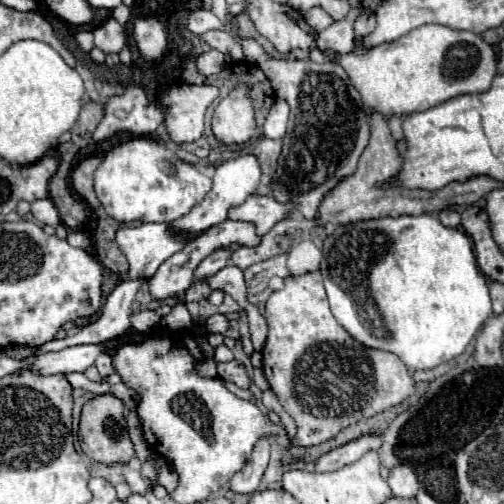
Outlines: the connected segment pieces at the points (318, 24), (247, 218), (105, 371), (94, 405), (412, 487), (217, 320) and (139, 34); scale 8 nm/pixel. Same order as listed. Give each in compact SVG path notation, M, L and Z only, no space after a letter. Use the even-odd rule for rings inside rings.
M310 8L310 10L304 14L304 18L306 18L306 22L308 22L316 32L320 32L320 30L324 30L324 28L328 28L328 26L332 24L330 16L328 16L322 8Z
M250 196L244 204L230 208L228 218L254 224L256 234L264 236L278 220L288 216L292 204L278 204L270 196Z
M100 354L100 356L96 358L96 368L98 368L100 376L108 376L108 374L112 374L112 372L114 372L114 368L112 368L110 354Z
M100 394L92 400L88 400L82 406L82 416L80 416L80 430L78 430L78 440L84 450L84 454L96 462L102 464L118 464L118 462L128 462L134 456L134 446L128 438L126 432L126 420L124 420L124 404L112 394Z
M396 464L390 470L388 484L390 484L394 496L400 496L400 498L414 498L420 488L418 478L416 478L412 466L408 466L408 464Z
M214 314L214 316L210 316L206 320L206 330L208 332L220 332L220 334L224 334L226 328L228 328L228 320L226 320L224 314Z
M142 18L134 24L134 40L146 60L158 60L168 46L164 26L154 18Z

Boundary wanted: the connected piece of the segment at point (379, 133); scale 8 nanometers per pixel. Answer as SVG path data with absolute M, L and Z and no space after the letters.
M374 112L370 116L370 144L366 148L366 152L362 154L362 160L358 162L358 170L348 176L342 178L320 202L318 208L318 216L316 222L318 224L350 224L350 222L360 222L360 220L370 220L370 218L382 218L382 216L390 216L390 218L398 218L404 214L426 214L432 212L432 192L426 190L404 190L404 188L376 188L378 182L388 180L390 176L394 176L400 170L400 154L396 148L396 142L390 134L388 122L380 112Z

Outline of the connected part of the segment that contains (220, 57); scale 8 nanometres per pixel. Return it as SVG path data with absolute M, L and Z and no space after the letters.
M209 50L197 60L198 71L206 76L220 72L224 66L226 66L226 56L218 50Z

